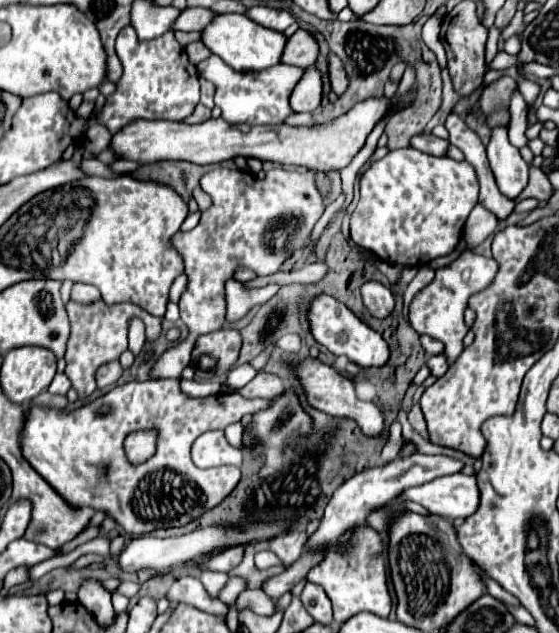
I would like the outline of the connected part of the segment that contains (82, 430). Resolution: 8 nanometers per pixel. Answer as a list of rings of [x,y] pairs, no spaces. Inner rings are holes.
[[[161,379],[161,381],[145,381],[145,383],[125,383],[115,389],[111,389],[101,399],[77,409],[77,411],[57,411],[57,409],[43,409],[33,407],[27,413],[25,427],[21,433],[21,451],[23,457],[33,465],[33,469],[73,505],[73,509],[89,507],[93,511],[103,511],[107,517],[111,517],[119,529],[123,529],[127,535],[145,535],[157,529],[169,529],[169,527],[183,527],[191,521],[195,521],[201,513],[213,509],[219,505],[229,493],[237,487],[241,481],[239,467],[223,465],[223,467],[211,467],[211,469],[199,469],[191,461],[191,445],[197,439],[197,435],[209,431],[209,429],[225,429],[229,423],[241,421],[245,413],[255,413],[255,409],[265,409],[269,405],[267,399],[243,399],[239,393],[231,395],[211,395],[203,399],[191,399],[179,391],[179,381],[175,379]],[[103,405],[109,405],[107,415],[99,415],[99,409]],[[145,427],[157,427],[159,429],[159,443],[157,453],[141,463],[131,465],[123,453],[123,439],[127,433],[135,429]]]

